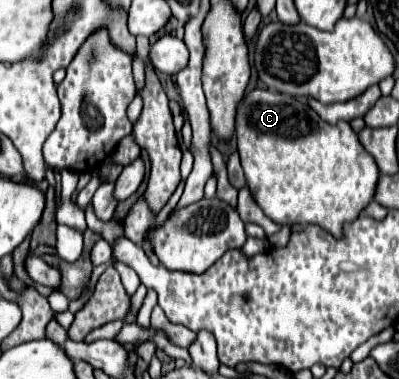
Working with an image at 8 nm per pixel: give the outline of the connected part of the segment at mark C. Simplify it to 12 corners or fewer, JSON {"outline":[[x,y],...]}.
{"outline":[[249,91],[235,133],[279,225],[341,235],[379,169],[349,123]]}

